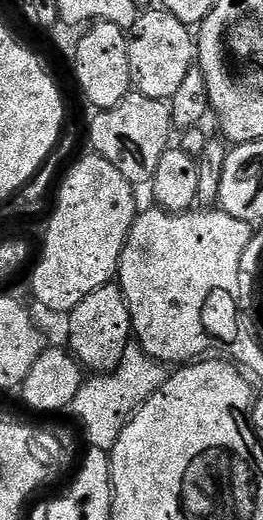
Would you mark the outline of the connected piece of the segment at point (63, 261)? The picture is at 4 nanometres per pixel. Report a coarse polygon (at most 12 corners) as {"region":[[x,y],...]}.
{"region":[[94,152],[66,167],[31,274],[60,316],[116,281],[141,213]]}

